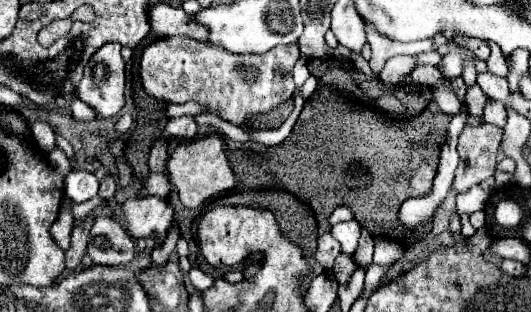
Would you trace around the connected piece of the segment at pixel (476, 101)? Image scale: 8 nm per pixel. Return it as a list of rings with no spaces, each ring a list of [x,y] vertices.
[[[468,87],[465,101],[468,107],[468,114],[474,116],[474,118],[478,118],[478,120],[482,120],[482,110],[490,102],[490,98],[482,92],[482,88],[476,88],[475,92],[475,90],[471,90],[471,87]]]

